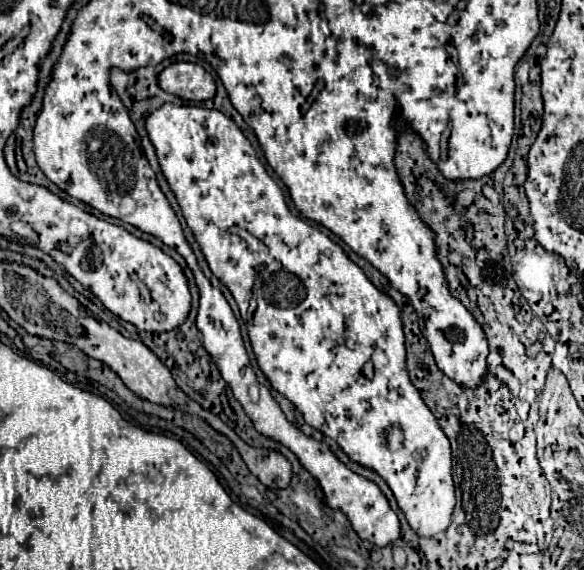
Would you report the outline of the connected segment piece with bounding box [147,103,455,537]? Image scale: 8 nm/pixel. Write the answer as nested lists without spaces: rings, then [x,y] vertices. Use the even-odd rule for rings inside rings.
[[[165,103],[155,113],[151,113],[147,117],[147,133],[149,133],[151,143],[155,145],[161,171],[163,171],[171,191],[175,193],[175,197],[177,197],[177,201],[181,205],[183,217],[185,217],[189,229],[193,231],[197,243],[201,245],[201,251],[203,251],[203,255],[205,255],[213,275],[231,291],[231,295],[235,297],[235,301],[239,305],[241,319],[247,323],[247,331],[249,331],[249,339],[251,339],[251,345],[253,345],[253,353],[257,357],[257,363],[259,363],[261,371],[269,379],[271,387],[275,391],[279,391],[283,397],[287,397],[303,413],[303,419],[311,427],[315,427],[315,429],[323,431],[327,437],[335,439],[339,443],[339,447],[355,463],[377,471],[387,481],[387,485],[395,493],[399,509],[405,513],[411,529],[419,537],[433,537],[433,535],[445,531],[449,527],[449,523],[451,523],[451,515],[453,515],[453,509],[455,509],[455,485],[453,485],[453,477],[451,477],[451,447],[449,447],[449,439],[445,439],[445,433],[439,427],[437,419],[433,417],[429,407],[423,403],[419,391],[415,389],[415,385],[411,383],[411,379],[407,375],[407,367],[405,367],[405,337],[403,337],[403,325],[401,325],[401,311],[395,305],[395,301],[389,295],[385,295],[383,291],[379,291],[369,281],[369,277],[363,273],[363,269],[357,267],[335,241],[331,241],[325,233],[321,233],[319,229],[311,227],[303,219],[295,217],[287,209],[287,201],[283,197],[281,187],[267,175],[265,167],[261,165],[261,161],[255,155],[255,149],[251,147],[251,143],[247,141],[247,137],[241,133],[241,129],[237,127],[237,123],[233,119],[225,117],[221,111],[215,111],[215,109],[201,109],[201,107],[193,107],[193,105],[177,107],[177,105]],[[257,265],[263,265],[263,269],[265,269],[263,271],[263,287],[261,287],[261,291],[253,289],[253,285],[255,285],[255,267]],[[367,363],[373,365],[373,377],[365,377],[363,375],[363,367]],[[391,425],[397,425],[405,433],[403,449],[401,451],[389,451],[387,449],[385,429],[391,427]]]

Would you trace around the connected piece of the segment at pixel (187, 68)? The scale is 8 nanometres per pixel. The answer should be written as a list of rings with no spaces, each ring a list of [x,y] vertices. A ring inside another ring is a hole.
[[[171,63],[157,75],[157,83],[163,91],[185,101],[207,101],[215,97],[213,77],[197,63]]]

